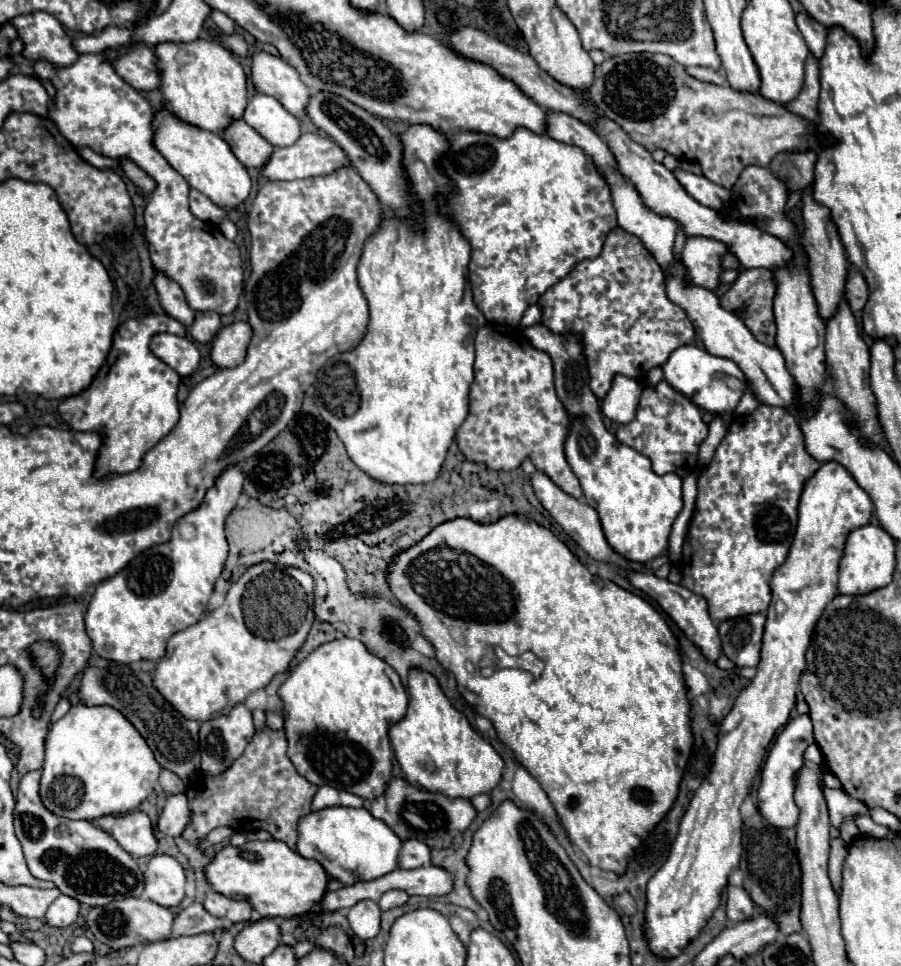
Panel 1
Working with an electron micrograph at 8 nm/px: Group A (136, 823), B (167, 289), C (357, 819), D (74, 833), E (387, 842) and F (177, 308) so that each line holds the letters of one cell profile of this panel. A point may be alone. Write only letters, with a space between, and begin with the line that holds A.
A
B F
C E
D

